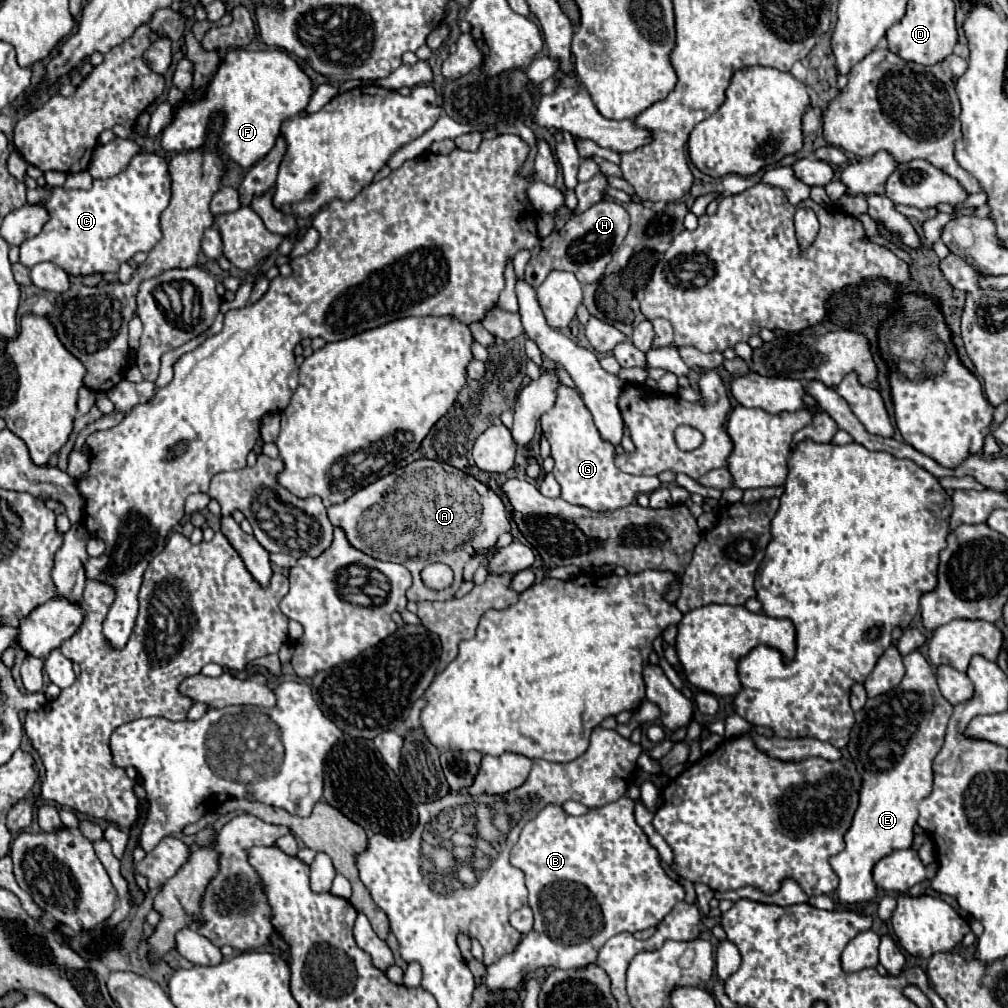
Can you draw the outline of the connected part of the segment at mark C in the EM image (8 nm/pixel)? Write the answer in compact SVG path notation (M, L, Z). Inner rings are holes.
M138 153L132 163L118 175L110 179L96 179L94 187L88 191L66 191L56 187L50 195L46 207L50 221L44 225L42 233L24 241L20 245L20 261L26 267L34 267L42 261L52 261L62 267L68 275L90 275L90 273L116 273L120 263L130 261L138 251L150 251L160 239L158 219L160 213L170 203L170 173L168 163L154 153Z

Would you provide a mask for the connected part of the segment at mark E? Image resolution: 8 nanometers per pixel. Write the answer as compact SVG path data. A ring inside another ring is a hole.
M920 651L904 657L906 675L900 685L880 697L868 699L856 713L848 753L862 777L858 809L844 835L846 847L830 857L840 885L842 903L870 901L876 895L872 867L884 855L912 845L912 829L918 819L918 803L932 791L932 761L944 745L952 705L942 697L936 675ZM876 733L880 735L876 739Z

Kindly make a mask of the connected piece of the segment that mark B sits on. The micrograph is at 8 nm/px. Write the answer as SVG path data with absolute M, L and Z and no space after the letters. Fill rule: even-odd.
M622 797L622 799L618 799L616 803L608 803L608 805L604 805L604 807L592 809L592 811L588 811L586 815L580 815L580 817L568 815L560 805L546 805L544 809L546 809L546 811L540 811L540 815L538 815L536 819L532 819L530 823L524 825L518 843L516 843L516 845L512 847L512 851L510 851L510 863L512 863L514 867L522 869L524 875L526 875L526 887L528 887L528 891L530 891L530 901L528 901L528 905L530 905L532 911L534 911L534 927L532 927L532 931L530 931L526 937L522 937L522 941L518 943L516 951L512 951L512 955L504 955L500 961L496 961L494 965L490 965L490 967L486 969L484 985L488 987L490 993L502 991L502 989L516 989L516 987L522 983L522 979L524 979L530 971L536 971L538 967L572 969L572 967L586 967L586 965L590 965L590 963L596 961L596 951L598 951L610 937L614 937L614 935L618 935L618 933L622 933L622 931L634 933L634 931L640 931L640 929L648 929L648 927L658 925L658 923L664 919L664 915L668 915L668 911L670 911L678 901L682 901L684 895L686 895L686 893L684 893L684 887L682 887L678 881L674 881L674 879L664 871L662 859L660 859L660 855L656 853L656 849L650 845L648 835L646 835L646 833L638 827L638 823L634 821L634 801L632 801L632 799Z

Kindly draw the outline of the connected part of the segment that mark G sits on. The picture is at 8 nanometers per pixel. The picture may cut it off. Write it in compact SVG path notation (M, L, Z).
M566 385L558 389L558 399L554 407L542 415L540 425L552 445L552 457L556 461L554 477L562 487L560 497L564 501L592 511L614 511L630 505L638 493L652 493L660 487L658 477L636 477L616 467L616 449L600 437L592 423L592 415L588 415L584 401L574 389Z

